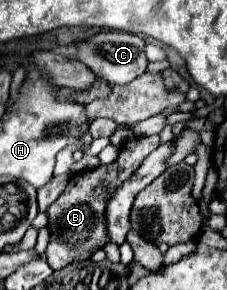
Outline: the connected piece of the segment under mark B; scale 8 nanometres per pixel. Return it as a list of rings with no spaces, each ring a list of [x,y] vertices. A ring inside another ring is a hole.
[[[159,135],[151,137],[135,137],[121,145],[117,161],[111,165],[99,165],[97,169],[89,169],[83,173],[75,173],[69,179],[67,189],[59,195],[59,199],[47,209],[49,215],[49,229],[51,229],[51,243],[47,247],[47,261],[53,269],[61,269],[73,261],[89,259],[97,249],[107,243],[107,231],[103,225],[103,211],[105,203],[125,179],[139,167],[139,163],[159,145]]]

